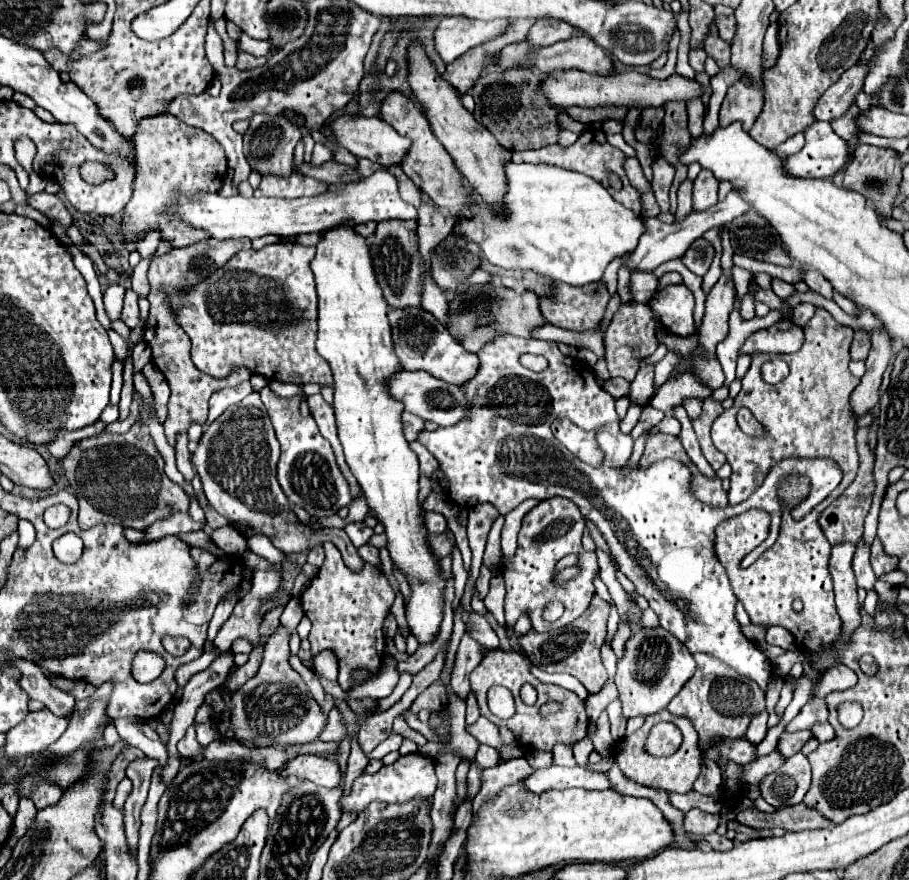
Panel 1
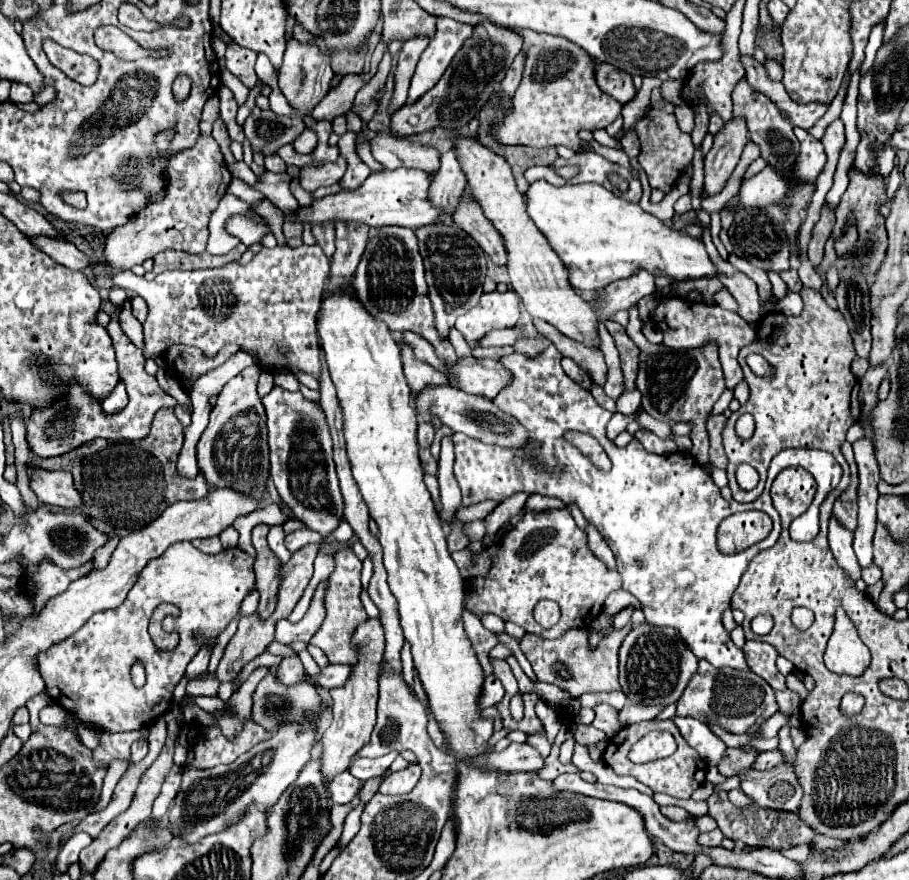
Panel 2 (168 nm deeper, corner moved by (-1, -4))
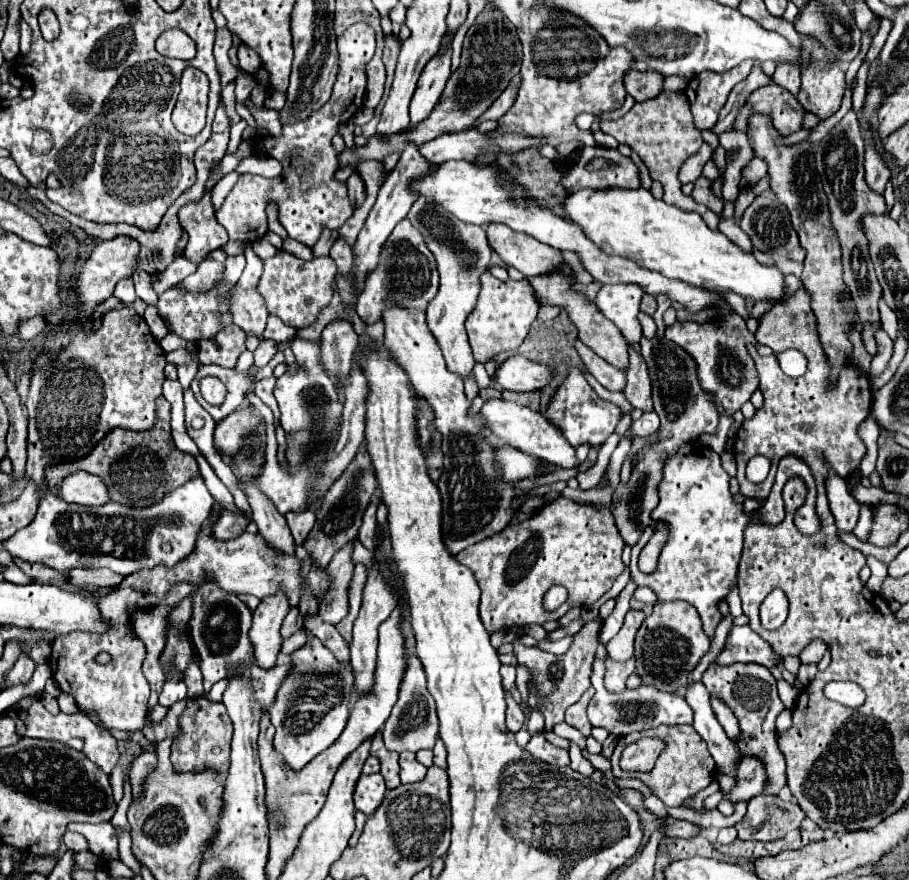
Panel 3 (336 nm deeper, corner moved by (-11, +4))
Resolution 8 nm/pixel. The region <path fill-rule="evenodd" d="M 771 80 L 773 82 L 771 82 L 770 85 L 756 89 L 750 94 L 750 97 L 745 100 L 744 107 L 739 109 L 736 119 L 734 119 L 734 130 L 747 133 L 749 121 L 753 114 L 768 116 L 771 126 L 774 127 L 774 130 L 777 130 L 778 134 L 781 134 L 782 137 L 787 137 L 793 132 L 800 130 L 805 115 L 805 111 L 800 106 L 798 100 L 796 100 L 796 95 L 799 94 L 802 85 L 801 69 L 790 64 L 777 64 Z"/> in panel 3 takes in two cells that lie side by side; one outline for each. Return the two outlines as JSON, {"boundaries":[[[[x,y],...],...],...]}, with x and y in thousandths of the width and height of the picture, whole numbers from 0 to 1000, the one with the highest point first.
{"boundaries":[[[[855,73],[854,80],[848,89],[853,95],[867,102],[869,107],[876,110],[881,102],[881,78],[869,73]]],[[[850,92],[847,97],[834,100],[825,107],[807,135],[806,147],[822,151],[828,130],[845,132],[851,148],[860,156],[866,156],[880,148],[886,126],[872,107]]]]}

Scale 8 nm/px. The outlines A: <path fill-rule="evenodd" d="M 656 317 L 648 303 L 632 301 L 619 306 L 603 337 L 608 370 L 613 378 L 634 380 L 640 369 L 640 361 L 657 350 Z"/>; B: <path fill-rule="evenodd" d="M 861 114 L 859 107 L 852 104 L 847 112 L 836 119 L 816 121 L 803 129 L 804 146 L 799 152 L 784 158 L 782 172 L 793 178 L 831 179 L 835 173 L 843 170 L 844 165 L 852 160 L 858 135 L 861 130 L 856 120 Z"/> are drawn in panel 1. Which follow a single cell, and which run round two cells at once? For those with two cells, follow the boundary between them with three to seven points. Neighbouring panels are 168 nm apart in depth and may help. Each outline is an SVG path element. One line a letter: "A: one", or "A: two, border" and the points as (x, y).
A: one
B: two, border (830, 122), (831, 128), (847, 142), (847, 156), (849, 159)

